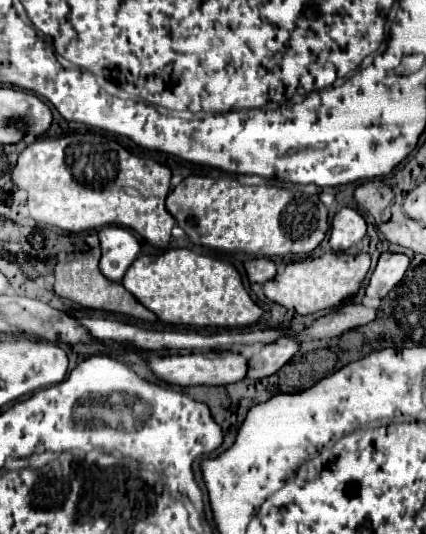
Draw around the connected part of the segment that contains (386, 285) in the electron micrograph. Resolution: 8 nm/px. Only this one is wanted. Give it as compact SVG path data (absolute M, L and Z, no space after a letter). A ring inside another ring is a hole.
M382 253L378 265L366 285L366 295L374 299L386 297L404 277L408 269L408 257L402 253Z

